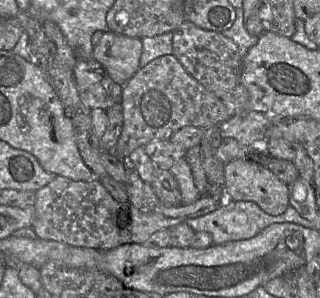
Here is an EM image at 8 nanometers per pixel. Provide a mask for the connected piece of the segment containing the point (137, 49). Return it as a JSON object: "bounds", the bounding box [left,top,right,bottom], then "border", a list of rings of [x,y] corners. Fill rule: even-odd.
{"bounds":[92,31,142,86],"border":[[[106,31],[93,47],[92,56],[115,83],[124,86],[141,68],[142,52],[140,38]]]}

